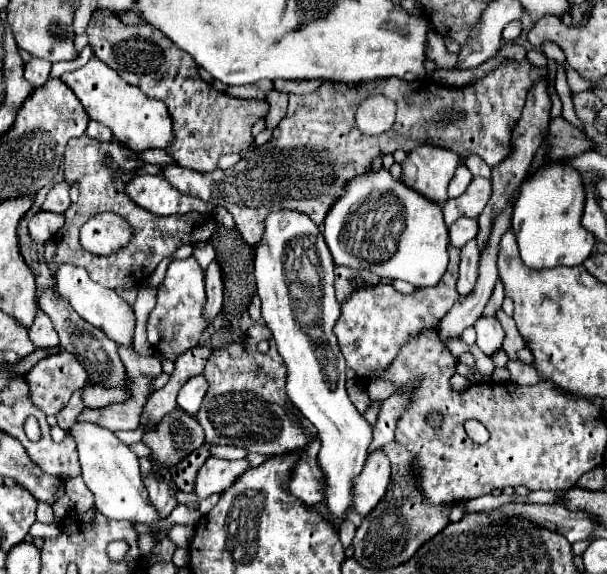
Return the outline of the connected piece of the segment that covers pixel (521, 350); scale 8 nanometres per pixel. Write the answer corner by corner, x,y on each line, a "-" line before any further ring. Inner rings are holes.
502,309
496,311
496,319
502,323
504,331
506,331
506,339
504,339
504,351
508,353
510,359
520,359
520,361
532,361
532,353
528,349
528,345
522,341
516,323
512,317
508,317

